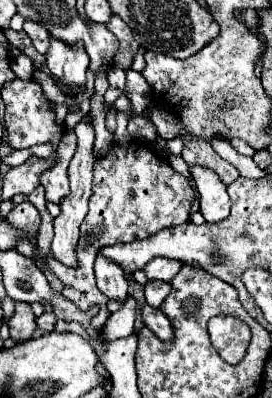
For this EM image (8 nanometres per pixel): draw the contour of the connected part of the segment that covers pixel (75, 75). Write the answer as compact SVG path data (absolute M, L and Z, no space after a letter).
M52 39L52 49L46 55L46 65L50 69L50 75L70 91L66 97L76 95L76 87L86 85L86 69L88 69L88 55L82 49L82 45L68 47L66 43L60 43Z

